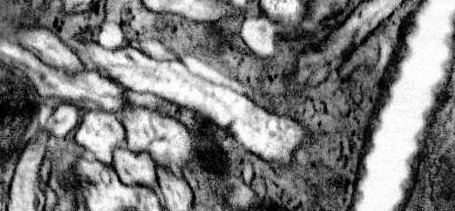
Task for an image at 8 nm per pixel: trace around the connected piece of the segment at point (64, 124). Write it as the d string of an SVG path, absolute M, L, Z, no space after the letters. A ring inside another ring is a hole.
M59 104L57 110L49 116L47 124L43 126L43 132L57 136L57 138L63 138L77 124L79 124L79 108L75 108L73 104Z

